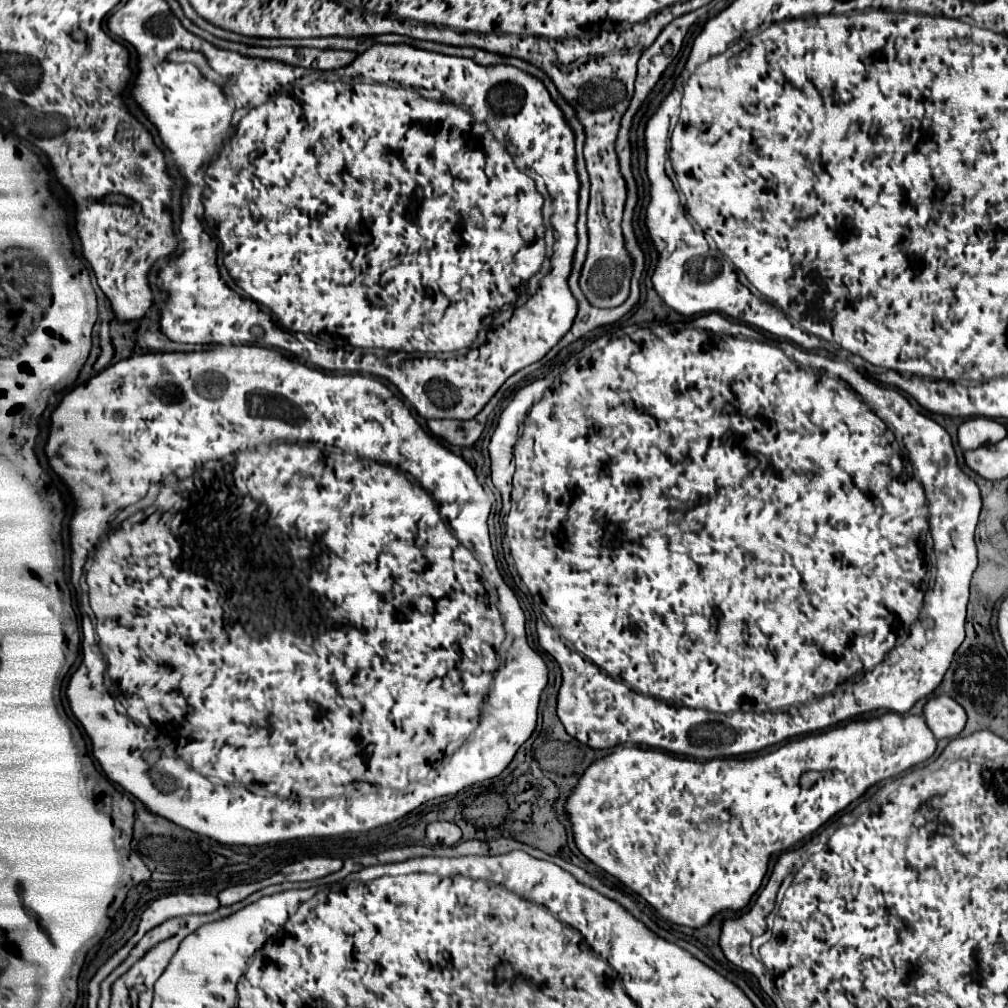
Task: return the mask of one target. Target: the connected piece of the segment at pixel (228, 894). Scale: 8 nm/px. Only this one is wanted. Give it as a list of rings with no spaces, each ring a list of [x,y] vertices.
[[[277,873],[277,875],[269,877],[269,879],[259,881],[259,883],[247,883],[229,886],[223,889],[223,891],[221,891],[217,897],[219,897],[221,905],[231,905],[231,903],[243,901],[245,897],[249,897],[251,893],[255,893],[255,891],[259,891],[259,889],[267,887],[267,885],[273,885],[273,883],[283,883],[283,881],[285,881],[285,875],[283,875],[283,873]]]

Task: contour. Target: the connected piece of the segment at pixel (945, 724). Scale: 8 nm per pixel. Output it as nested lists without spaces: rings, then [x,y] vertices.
[[[947,695],[931,697],[923,707],[923,717],[935,739],[957,737],[967,721],[965,711],[957,705],[957,701]]]

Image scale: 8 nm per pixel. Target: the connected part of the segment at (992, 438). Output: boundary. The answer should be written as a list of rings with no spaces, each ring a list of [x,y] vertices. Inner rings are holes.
[[[985,417],[969,419],[969,421],[961,423],[959,431],[957,431],[959,445],[963,451],[977,449],[987,443],[997,443],[997,441],[1005,439],[1005,435],[1007,435],[1007,431],[1005,431],[1003,423],[993,421],[993,419],[985,419]]]

